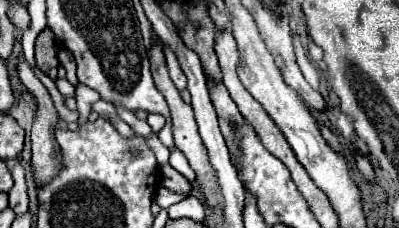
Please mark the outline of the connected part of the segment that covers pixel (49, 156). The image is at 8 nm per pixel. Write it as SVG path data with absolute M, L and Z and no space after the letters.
M24 58L18 62L18 74L22 84L36 96L38 110L32 126L32 174L38 188L52 182L52 178L60 172L60 146L54 138L58 112L52 104L48 90L34 76Z

